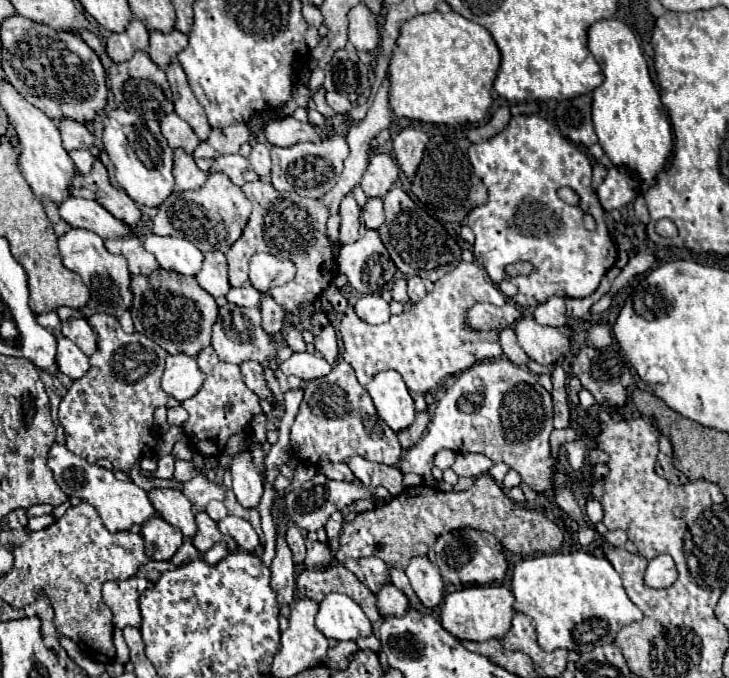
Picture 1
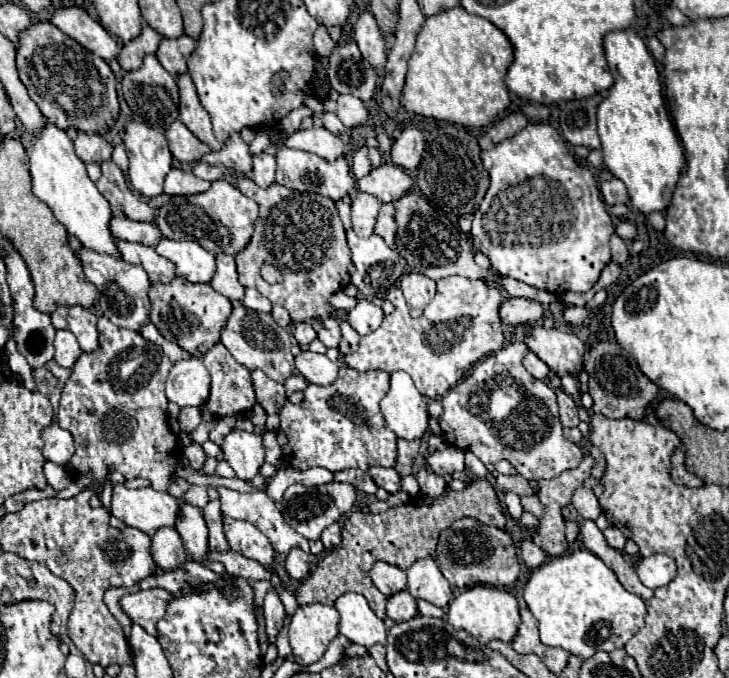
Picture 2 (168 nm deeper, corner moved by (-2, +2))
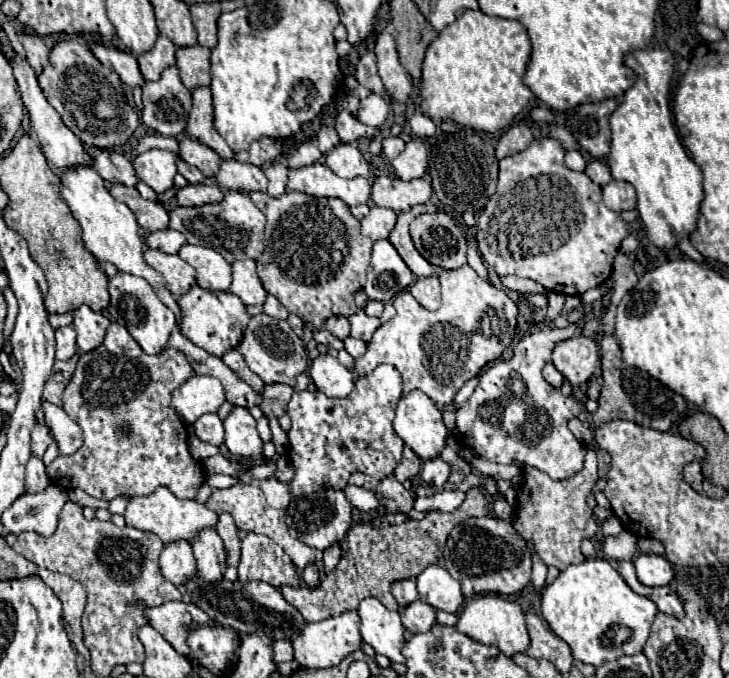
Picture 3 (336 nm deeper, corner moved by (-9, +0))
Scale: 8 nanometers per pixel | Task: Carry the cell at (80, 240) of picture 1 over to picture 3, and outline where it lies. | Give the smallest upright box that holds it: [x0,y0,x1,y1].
[105,271,177,355]

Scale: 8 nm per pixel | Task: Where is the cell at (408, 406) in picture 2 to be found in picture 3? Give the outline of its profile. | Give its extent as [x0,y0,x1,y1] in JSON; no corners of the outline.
[393,389,449,461]

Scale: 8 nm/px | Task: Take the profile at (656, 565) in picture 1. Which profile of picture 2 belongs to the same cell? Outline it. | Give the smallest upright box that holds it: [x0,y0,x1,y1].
[636,553,676,589]

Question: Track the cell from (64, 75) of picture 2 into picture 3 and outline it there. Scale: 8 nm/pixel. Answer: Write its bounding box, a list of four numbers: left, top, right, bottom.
[37,39,139,149]

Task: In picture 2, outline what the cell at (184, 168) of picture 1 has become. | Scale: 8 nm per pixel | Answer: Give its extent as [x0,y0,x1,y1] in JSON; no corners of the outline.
[164,169,210,195]

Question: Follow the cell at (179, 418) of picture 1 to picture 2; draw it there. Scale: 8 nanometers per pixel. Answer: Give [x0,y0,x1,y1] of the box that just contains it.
[178,407,202,433]

